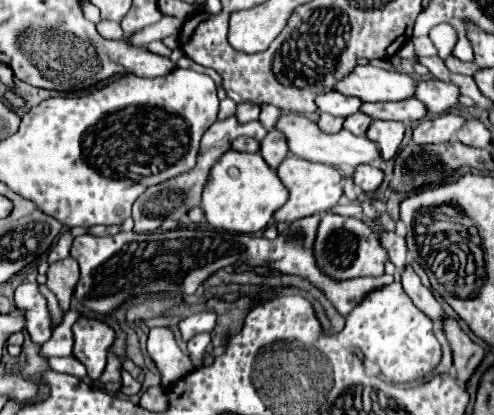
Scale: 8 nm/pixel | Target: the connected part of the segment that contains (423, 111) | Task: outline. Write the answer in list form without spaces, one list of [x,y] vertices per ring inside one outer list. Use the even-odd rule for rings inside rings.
[[[416,97],[396,101],[396,103],[364,103],[360,111],[368,113],[374,119],[390,119],[390,121],[404,121],[404,123],[420,121],[428,115],[426,105]]]

